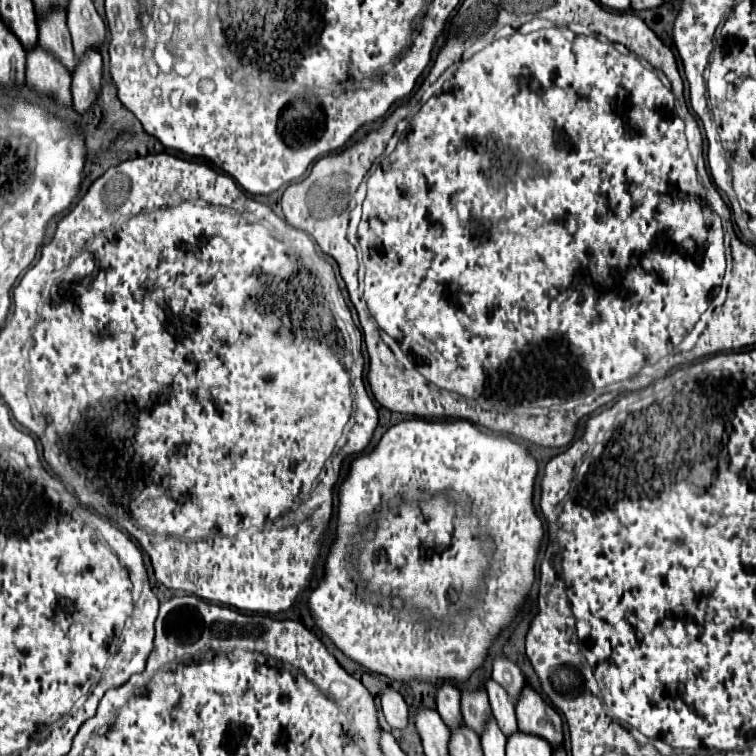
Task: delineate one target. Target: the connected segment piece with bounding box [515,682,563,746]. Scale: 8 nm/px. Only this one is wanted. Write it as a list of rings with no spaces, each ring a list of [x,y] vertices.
[[[527,682],[517,698],[515,714],[517,714],[519,730],[531,730],[531,734],[543,734],[543,738],[547,738],[547,742],[551,742],[553,746],[555,742],[559,744],[563,742],[559,714]]]

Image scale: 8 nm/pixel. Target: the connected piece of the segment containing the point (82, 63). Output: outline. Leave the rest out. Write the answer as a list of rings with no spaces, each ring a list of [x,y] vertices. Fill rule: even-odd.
[[[87,48],[83,58],[77,60],[77,66],[73,70],[73,82],[71,82],[71,94],[73,94],[73,108],[83,114],[97,98],[99,86],[101,86],[101,54],[95,48]]]

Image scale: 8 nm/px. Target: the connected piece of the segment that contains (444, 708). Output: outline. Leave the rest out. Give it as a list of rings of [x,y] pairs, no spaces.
[[[437,684],[435,704],[437,704],[437,712],[441,714],[441,718],[445,720],[447,726],[451,726],[451,722],[455,722],[455,718],[461,718],[461,714],[459,714],[459,690],[455,686]]]

